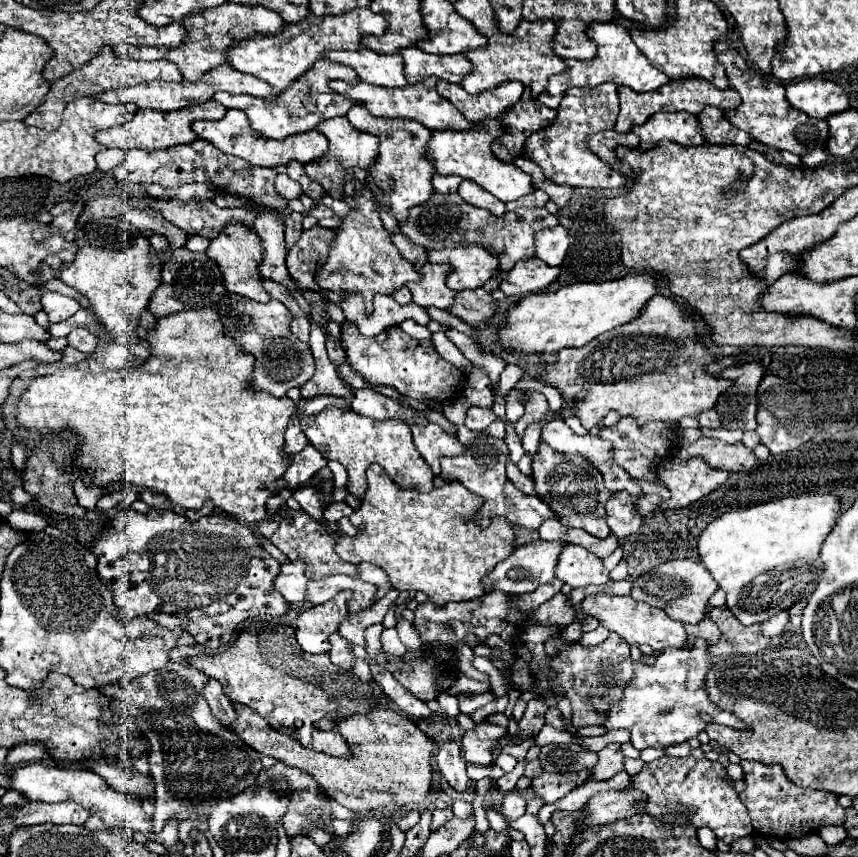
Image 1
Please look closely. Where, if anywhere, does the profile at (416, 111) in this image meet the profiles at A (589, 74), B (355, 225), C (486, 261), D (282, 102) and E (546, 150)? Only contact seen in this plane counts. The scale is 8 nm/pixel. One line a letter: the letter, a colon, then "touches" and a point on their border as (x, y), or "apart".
A: apart
B: apart
C: apart
D: touches (342, 94)
E: apart

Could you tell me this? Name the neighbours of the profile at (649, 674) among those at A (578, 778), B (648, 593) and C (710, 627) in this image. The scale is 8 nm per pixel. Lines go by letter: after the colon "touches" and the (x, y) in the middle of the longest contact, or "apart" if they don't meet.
A: apart
B: apart
C: touches (699, 638)

